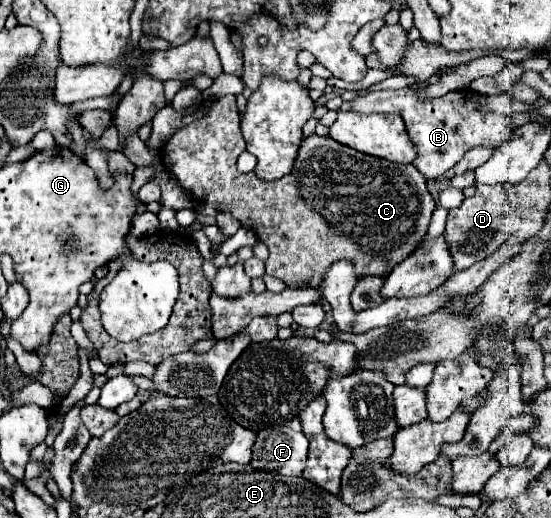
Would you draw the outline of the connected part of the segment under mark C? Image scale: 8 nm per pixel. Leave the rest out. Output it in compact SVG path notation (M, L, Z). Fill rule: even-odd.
M226 94L212 102L208 114L178 128L162 148L164 166L172 172L178 184L196 200L208 202L220 212L228 210L244 228L252 230L270 250L266 274L284 280L292 288L318 288L322 276L336 260L350 260L358 280L366 276L386 278L416 250L420 238L426 236L430 216L436 208L436 202L426 188L426 178L412 164L394 164L384 158L362 154L330 136L312 134L302 138L292 172L272 182L260 180L254 172L242 174L236 168L240 154L242 132L234 94Z

